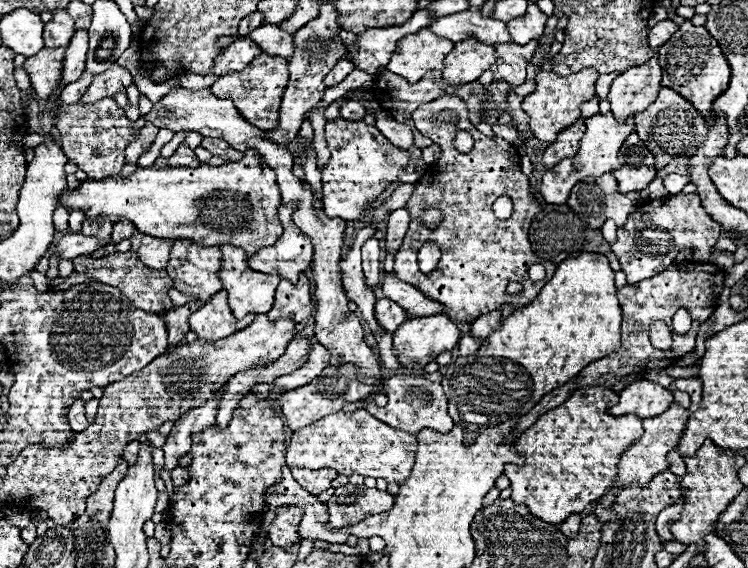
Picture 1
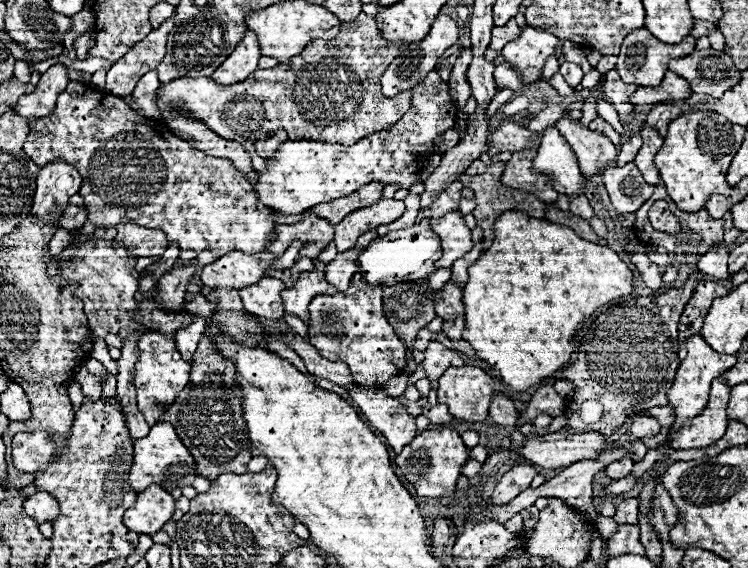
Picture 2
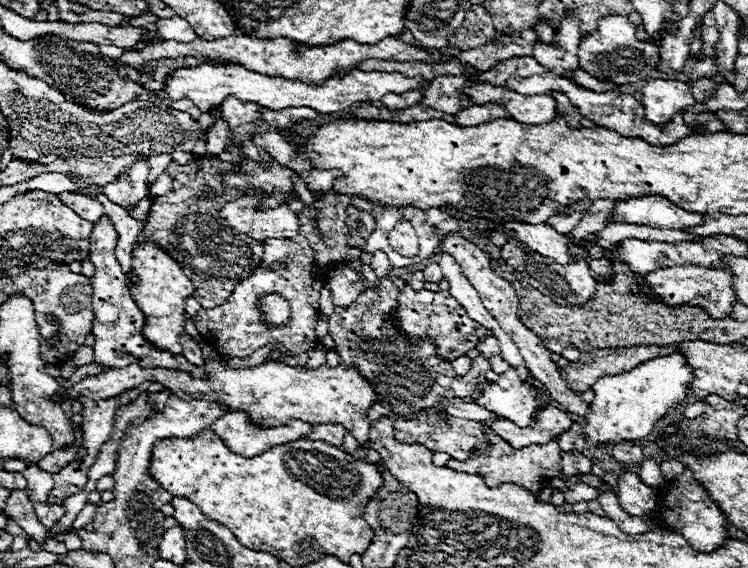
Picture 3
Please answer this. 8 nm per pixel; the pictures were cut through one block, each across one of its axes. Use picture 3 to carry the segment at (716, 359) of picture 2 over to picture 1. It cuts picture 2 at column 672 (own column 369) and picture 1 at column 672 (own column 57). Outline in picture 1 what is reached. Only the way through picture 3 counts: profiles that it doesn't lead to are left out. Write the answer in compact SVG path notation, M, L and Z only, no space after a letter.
M638 380L628 384L620 392L620 402L608 410L612 416L624 416L624 414L636 414L640 420L654 418L664 414L664 410L670 408L674 402L674 396L670 390L660 386L658 382L650 380Z

